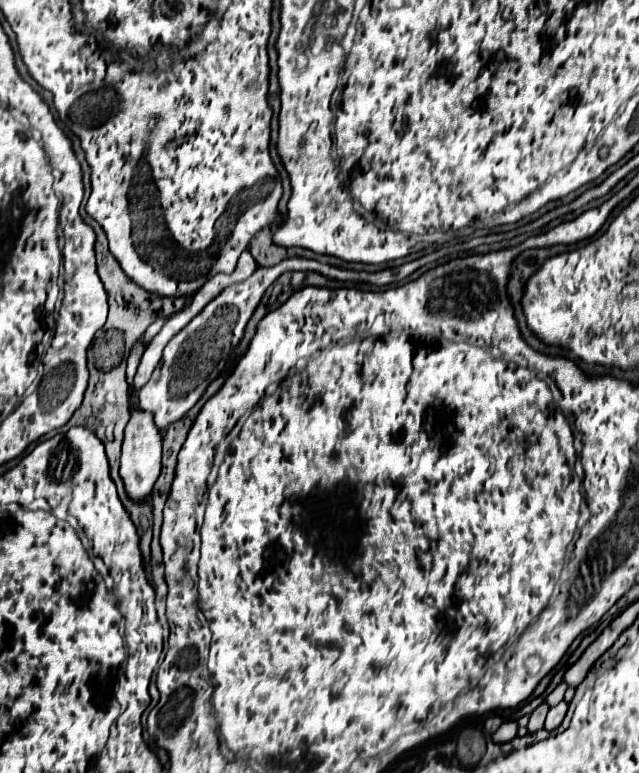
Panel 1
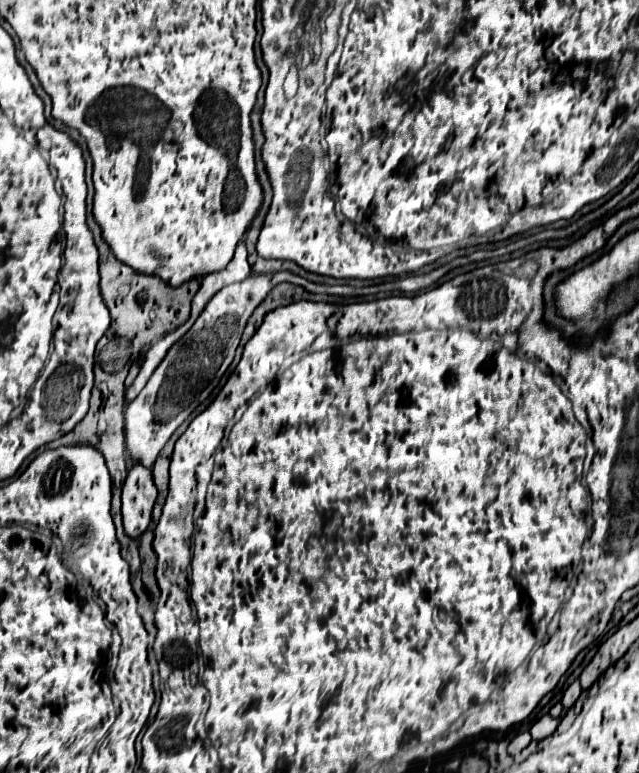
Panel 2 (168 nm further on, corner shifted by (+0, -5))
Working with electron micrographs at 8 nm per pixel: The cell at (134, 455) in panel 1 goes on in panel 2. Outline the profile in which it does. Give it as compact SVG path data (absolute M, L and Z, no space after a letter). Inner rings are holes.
M133 464L129 468L127 480L123 482L123 526L125 532L133 538L139 538L149 520L151 510L157 498L155 482L151 480L151 468L143 468L143 464Z

